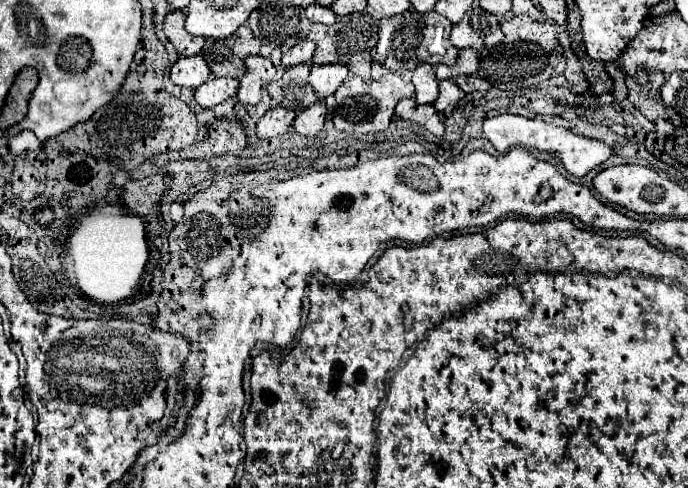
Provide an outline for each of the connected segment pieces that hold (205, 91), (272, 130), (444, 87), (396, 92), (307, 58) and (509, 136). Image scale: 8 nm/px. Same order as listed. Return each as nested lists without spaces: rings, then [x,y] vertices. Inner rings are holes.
[[[212,76],[208,82],[196,88],[196,102],[202,108],[212,108],[226,98],[232,98],[238,90],[238,80],[234,78],[216,78]]]
[[[276,106],[276,108],[268,110],[268,112],[258,120],[256,134],[258,134],[258,138],[280,136],[280,134],[284,134],[284,132],[288,132],[288,130],[292,128],[294,118],[296,118],[296,112],[294,112],[294,110]]]
[[[442,80],[440,82],[440,96],[434,102],[434,108],[438,110],[438,114],[442,118],[448,118],[462,96],[464,96],[464,92],[456,86],[454,80]]]
[[[350,74],[346,82],[340,84],[334,98],[334,124],[338,130],[348,134],[368,134],[368,132],[384,132],[394,116],[394,106],[402,98],[414,96],[414,84],[404,80],[402,74],[386,74],[380,80],[362,80],[356,74]]]
[[[302,40],[300,44],[292,46],[284,56],[282,56],[282,64],[284,66],[294,66],[294,64],[312,64],[312,56],[314,56],[316,44],[310,40]]]
[[[500,114],[494,118],[488,118],[484,122],[484,138],[492,142],[492,146],[498,152],[508,152],[512,146],[522,146],[522,148],[536,148],[548,154],[558,156],[558,160],[564,164],[566,172],[572,176],[586,176],[592,168],[604,164],[612,156],[612,148],[600,140],[590,140],[580,134],[574,134],[572,130],[566,130],[556,124],[548,124],[540,118],[524,118],[524,116],[512,116],[512,114]]]

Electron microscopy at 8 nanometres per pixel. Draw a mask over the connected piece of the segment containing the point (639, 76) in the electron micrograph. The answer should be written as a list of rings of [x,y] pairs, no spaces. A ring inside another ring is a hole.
[[[638,70],[634,76],[626,76],[628,100],[648,118],[668,118],[668,106],[660,98],[660,86],[664,84],[664,72]]]

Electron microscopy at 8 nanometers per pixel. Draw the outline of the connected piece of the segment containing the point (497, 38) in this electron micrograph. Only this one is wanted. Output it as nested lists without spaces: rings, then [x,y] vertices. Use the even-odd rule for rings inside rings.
[[[470,8],[460,24],[454,24],[450,42],[456,48],[490,48],[502,42],[504,34],[500,22],[494,14],[488,14],[482,8]]]

